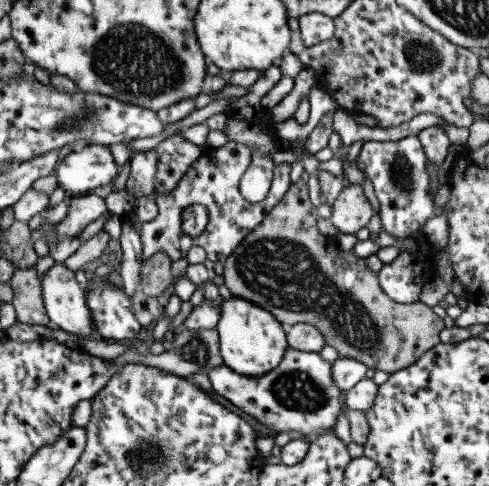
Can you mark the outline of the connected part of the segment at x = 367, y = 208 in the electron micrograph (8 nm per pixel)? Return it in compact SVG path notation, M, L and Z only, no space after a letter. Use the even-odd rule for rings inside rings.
M352 183L342 187L342 191L332 204L331 212L334 226L346 234L356 234L376 213L364 195L362 185Z

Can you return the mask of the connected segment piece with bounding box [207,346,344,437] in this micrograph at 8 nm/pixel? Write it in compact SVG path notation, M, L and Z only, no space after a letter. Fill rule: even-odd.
M288 346L282 362L258 378L236 374L226 365L212 367L207 375L216 394L228 399L258 422L272 427L278 433L296 430L316 437L323 430L334 428L338 415L344 412L340 403L342 392L334 384L331 368L332 363L326 362L320 353L294 350Z

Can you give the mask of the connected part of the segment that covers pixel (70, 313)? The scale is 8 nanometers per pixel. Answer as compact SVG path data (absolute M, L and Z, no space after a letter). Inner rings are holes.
M55 262L53 267L42 274L41 284L42 300L52 324L83 339L97 336L90 308L86 306L85 290L80 288L73 270L66 267L64 263Z

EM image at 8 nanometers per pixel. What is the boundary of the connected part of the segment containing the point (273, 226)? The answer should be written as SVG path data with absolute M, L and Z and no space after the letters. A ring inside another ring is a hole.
M298 179L296 183L292 183L290 188L286 191L284 198L264 217L264 220L254 227L254 230L250 231L241 244L226 258L223 266L223 278L226 288L229 288L231 293L240 298L248 300L248 302L254 303L256 306L260 306L264 310L268 310L272 316L275 316L275 320L282 324L296 324L300 322L306 322L308 324L314 324L322 334L324 334L324 340L326 345L332 346L338 350L340 357L354 358L358 362L365 364L367 368L373 368L376 370L382 370L392 374L398 372L407 366L414 364L427 350L434 348L440 343L440 332L444 330L444 321L432 311L432 307L420 302L414 302L414 304L400 304L392 300L383 290L379 283L379 276L373 270L370 270L368 264L366 264L365 258L358 257L354 252L341 250L339 245L335 241L334 237L324 235L320 233L317 227L318 210L310 202L308 196L308 186L306 181Z

